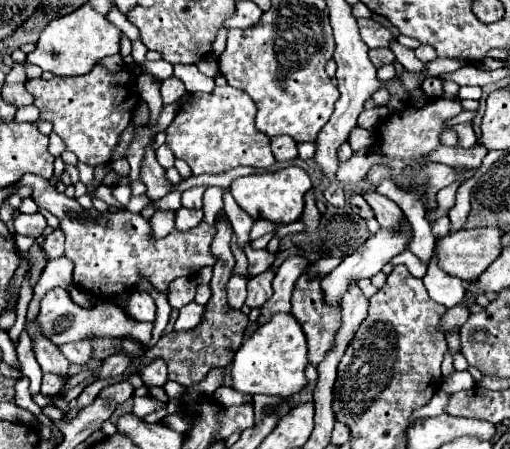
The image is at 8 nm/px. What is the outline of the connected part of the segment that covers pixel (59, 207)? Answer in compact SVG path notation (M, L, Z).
M24 175L18 185L34 187L34 201L58 217L60 229L66 233L66 257L74 263L74 283L92 293L118 297L132 291L140 279L146 279L156 291L168 295L168 285L178 277L196 277L202 267L214 267L216 257L210 253L210 243L216 235L214 225L206 221L188 231L170 231L168 237L152 237L150 221L128 209L100 213L94 207L82 209L76 199L48 187L48 181L38 175Z

